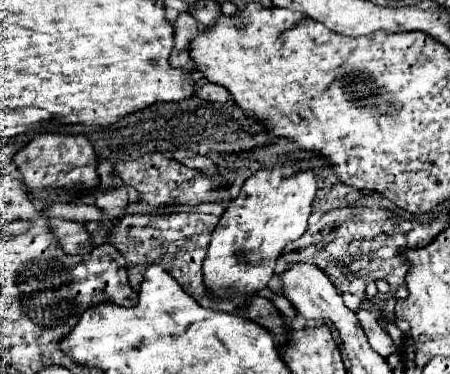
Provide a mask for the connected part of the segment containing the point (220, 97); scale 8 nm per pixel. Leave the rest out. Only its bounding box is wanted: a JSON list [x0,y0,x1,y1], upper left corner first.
[197,83,231,103]

